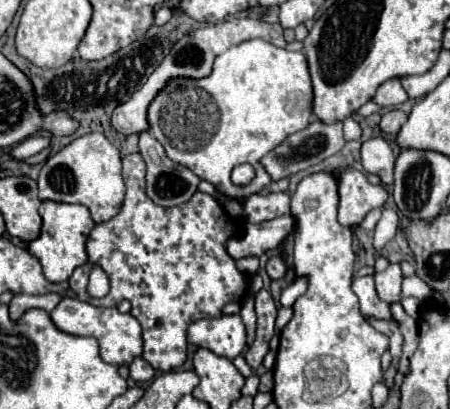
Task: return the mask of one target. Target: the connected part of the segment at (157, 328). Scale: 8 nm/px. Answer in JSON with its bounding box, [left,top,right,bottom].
[69,153,249,373]

